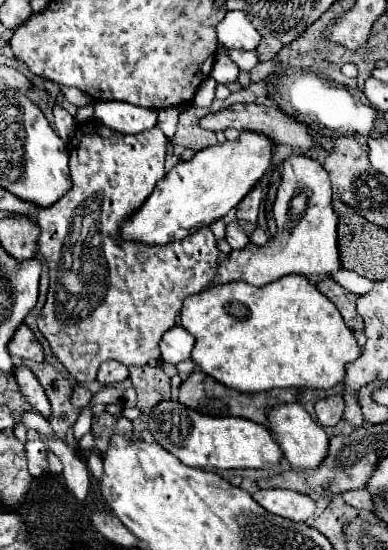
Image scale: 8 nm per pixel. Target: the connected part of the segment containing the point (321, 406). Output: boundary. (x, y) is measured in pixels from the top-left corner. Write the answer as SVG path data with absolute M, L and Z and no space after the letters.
M332 395L332 397L320 399L314 405L314 411L316 411L316 419L322 427L336 425L344 413L344 399L342 399L342 395Z

